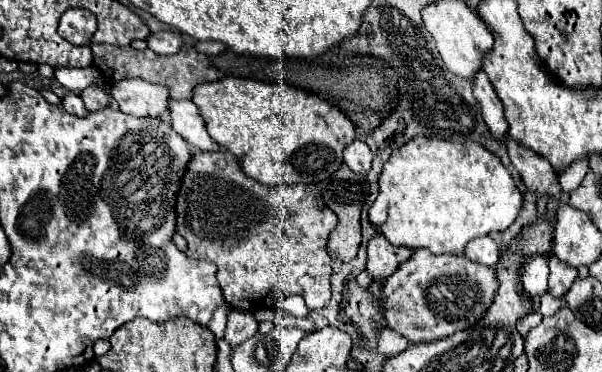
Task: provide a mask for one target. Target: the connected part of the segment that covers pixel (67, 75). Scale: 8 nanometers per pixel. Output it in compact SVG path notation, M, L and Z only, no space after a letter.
M89 66L89 68L57 68L55 78L71 92L81 92L89 84L97 84L101 88L107 84L103 80L103 76L99 74L99 70L95 70L93 66Z

